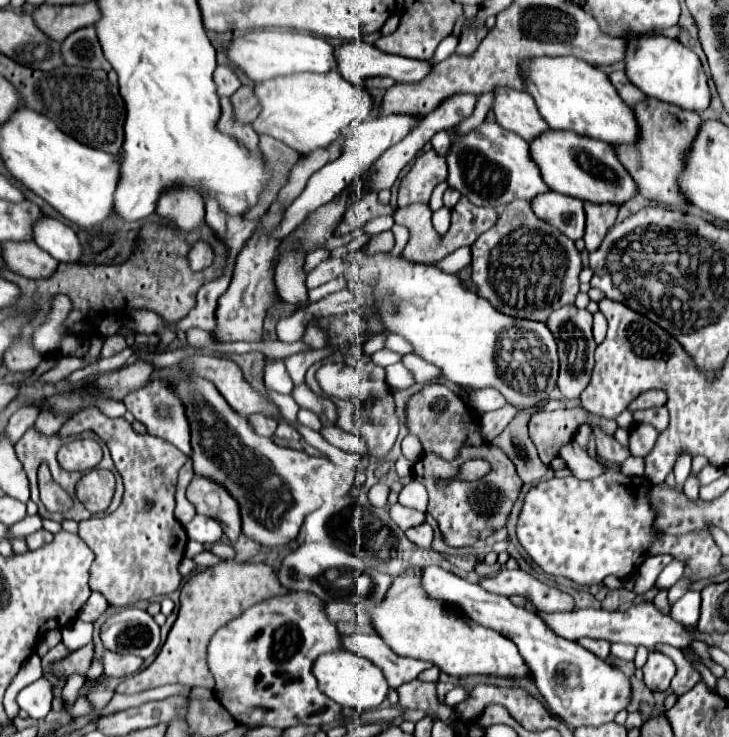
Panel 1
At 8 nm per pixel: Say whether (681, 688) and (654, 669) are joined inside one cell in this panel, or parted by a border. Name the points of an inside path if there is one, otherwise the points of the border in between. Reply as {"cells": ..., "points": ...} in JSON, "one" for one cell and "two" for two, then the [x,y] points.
{"cells":"two","points":[[655,651],[662,652],[664,653],[664,655],[671,657],[675,661],[677,673],[676,676],[672,679],[670,688]]}

